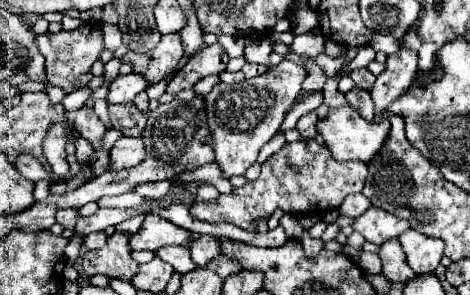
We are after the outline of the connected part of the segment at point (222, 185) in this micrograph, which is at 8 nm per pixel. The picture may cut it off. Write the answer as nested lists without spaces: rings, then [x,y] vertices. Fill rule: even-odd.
[[[208,163],[208,165],[202,165],[202,167],[198,167],[196,171],[184,171],[184,173],[180,173],[176,179],[174,179],[176,183],[194,183],[194,181],[206,181],[206,183],[210,183],[210,185],[214,185],[220,193],[230,193],[232,191],[232,185],[230,185],[230,181],[228,179],[224,179],[222,177],[222,171],[220,171],[220,167],[218,167],[218,163]]]

